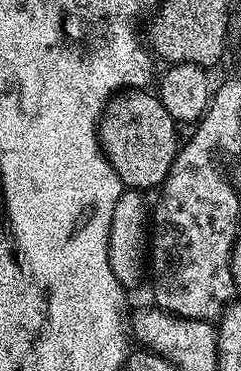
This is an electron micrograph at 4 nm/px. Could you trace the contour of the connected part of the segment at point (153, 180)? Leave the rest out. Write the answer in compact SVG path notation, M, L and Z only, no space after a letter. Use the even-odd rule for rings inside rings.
M144 88L121 92L108 103L100 119L100 147L110 160L114 172L124 181L125 187L141 192L155 191L163 186L180 151L182 138L176 135L178 123L162 108L162 100Z

